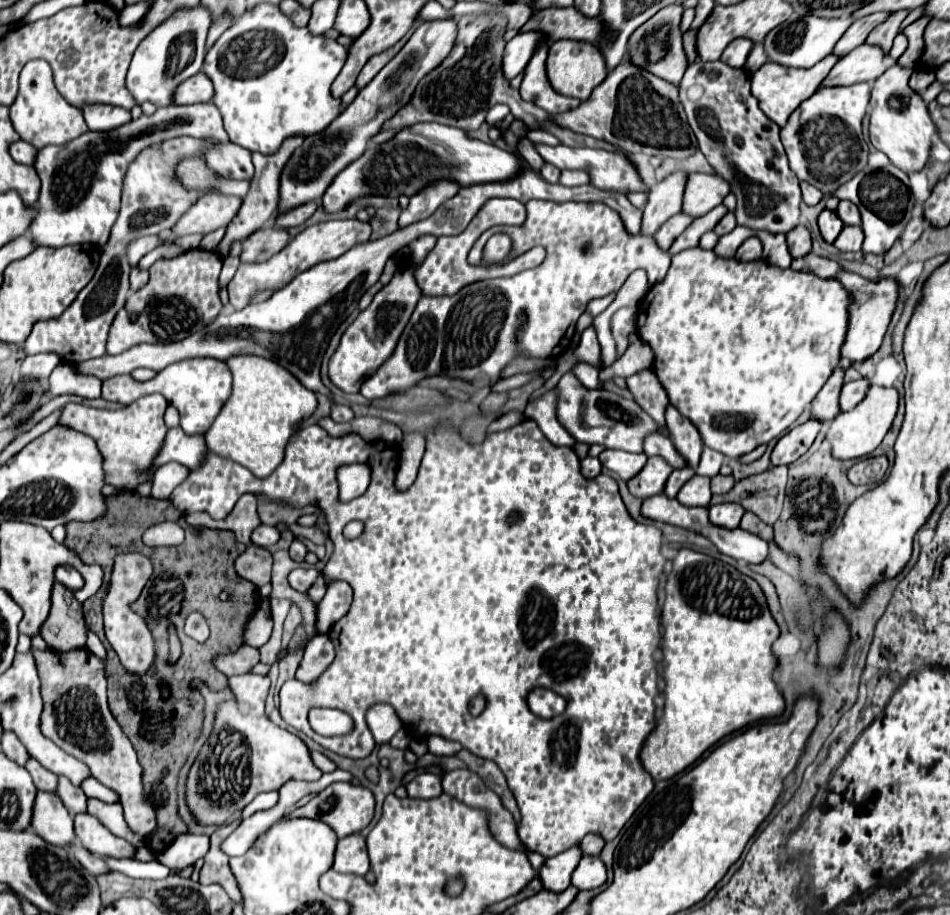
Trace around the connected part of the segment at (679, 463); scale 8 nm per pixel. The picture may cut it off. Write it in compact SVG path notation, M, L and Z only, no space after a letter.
M651 431L649 435L645 435L645 439L643 439L643 451L645 451L647 457L653 457L653 455L665 457L667 463L669 463L671 467L675 467L675 469L685 467L683 457L675 451L671 439L669 439L667 435L657 433L657 431Z

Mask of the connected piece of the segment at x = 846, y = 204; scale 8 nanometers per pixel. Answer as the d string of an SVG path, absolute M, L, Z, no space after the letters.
M841 201L837 207L837 215L845 225L861 225L861 213L851 201Z

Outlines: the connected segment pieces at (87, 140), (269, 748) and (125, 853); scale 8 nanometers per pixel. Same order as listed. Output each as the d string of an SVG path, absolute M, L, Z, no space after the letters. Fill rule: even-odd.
M195 103L195 105L159 107L153 115L141 115L137 121L131 121L115 131L87 131L67 145L61 145L61 147L51 145L51 147L39 149L37 161L33 167L37 169L39 179L41 179L41 195L37 201L37 213L29 227L29 235L33 243L39 247L63 247L63 245L81 245L81 243L103 245L119 215L121 187L123 187L123 175L127 171L127 163L135 159L141 147L149 147L151 143L171 139L175 135L207 137L207 139L215 139L221 143L229 141L223 129L219 109L213 103Z
M253 673L229 677L235 701L219 705L213 735L193 763L187 781L187 803L205 825L231 823L237 809L243 809L261 791L279 789L287 779L317 781L321 777L307 745L297 735L271 723L265 715L263 705L269 683L269 677ZM243 741L247 741L249 747L243 747Z
M75 813L73 821L79 843L87 847L91 853L125 857L125 859L133 855L133 847L125 839L113 835L107 827L103 827L99 819L93 817L91 813Z

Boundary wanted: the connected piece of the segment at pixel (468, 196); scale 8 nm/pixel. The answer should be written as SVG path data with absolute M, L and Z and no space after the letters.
M525 161L521 163L519 175L507 181L495 181L495 183L481 183L481 185L471 185L471 187L461 187L455 197L451 197L443 207L439 207L429 219L411 223L409 227L397 229L395 233L377 239L377 241L367 241L365 245L361 243L359 247L353 247L347 251L343 257L323 261L313 265L311 269L299 273L287 287L281 291L273 293L267 301L247 305L241 311L235 311L231 315L217 315L217 319L209 325L203 327L203 331L197 331L189 335L183 341L175 343L143 343L135 345L119 355L105 355L99 359L89 359L87 363L79 363L81 373L95 375L99 379L107 379L111 375L123 375L131 373L137 367L149 367L149 369L165 369L171 363L183 361L183 359L193 359L193 357L213 357L227 361L229 357L235 355L261 355L267 359L273 359L275 363L283 365L287 371L291 371L307 389L311 387L325 387L319 375L321 359L325 355L325 349L337 331L339 323L357 309L357 303L361 295L379 281L383 267L389 257L395 255L401 247L409 245L413 239L421 235L459 235L469 221L475 217L475 213L483 207L493 197L513 197L519 199L521 203L527 203L529 199L551 199L551 201L577 201L577 202L602 202L611 209L615 209L623 225L629 233L637 235L639 233L639 209L629 203L625 195L613 191L599 191L597 187L590 184L577 187L563 187L563 185L551 185L543 181L539 173L535 173Z

